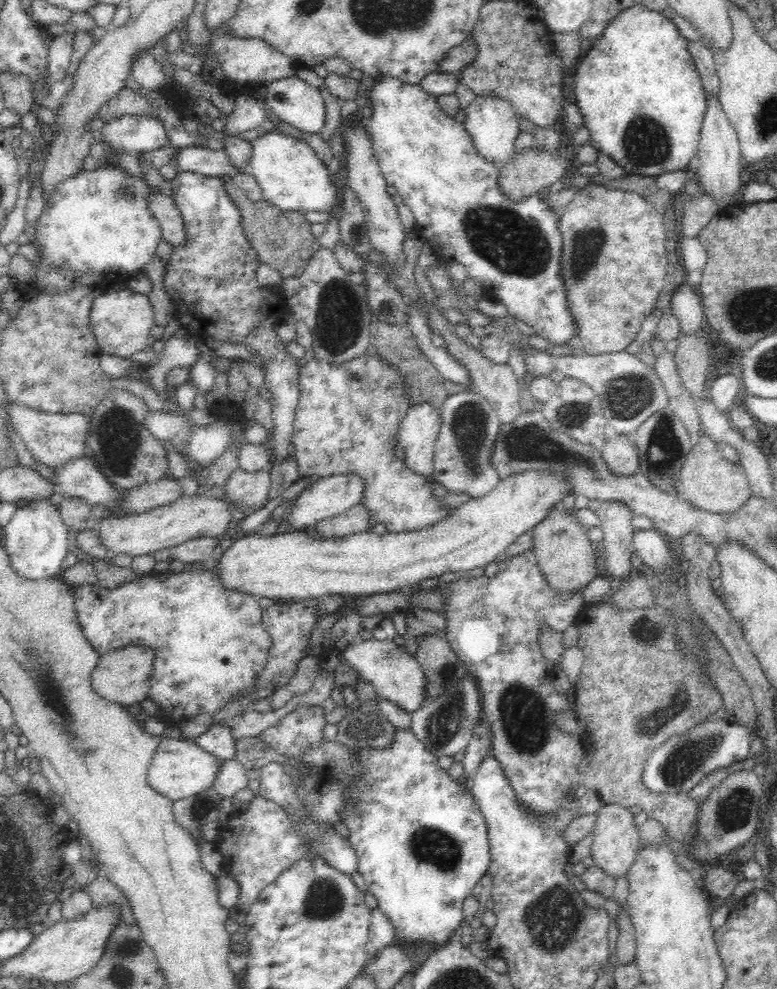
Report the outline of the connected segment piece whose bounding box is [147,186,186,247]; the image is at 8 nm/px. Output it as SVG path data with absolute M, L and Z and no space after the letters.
M147 186L148 189L151 189L148 195L148 208L150 212L154 215L155 221L160 225L160 230L164 240L172 244L174 247L179 247L185 243L186 233L185 233L185 222L183 221L182 215L178 207L175 205L175 200L173 197L166 195L164 192L160 192L158 188L151 188Z

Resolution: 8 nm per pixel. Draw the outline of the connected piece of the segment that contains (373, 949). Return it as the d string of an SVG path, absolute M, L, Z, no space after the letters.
M378 907L373 908L370 912L369 939L365 948L367 960L370 961L370 958L392 944L396 944L394 926Z

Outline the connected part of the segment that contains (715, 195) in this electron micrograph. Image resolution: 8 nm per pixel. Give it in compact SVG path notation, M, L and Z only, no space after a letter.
M706 95L706 110L697 150L700 159L698 182L700 182L701 190L708 196L714 200L724 200L724 198L735 196L739 192L740 186L742 186L740 172L745 165L740 152L737 132L730 124L717 98L718 96Z

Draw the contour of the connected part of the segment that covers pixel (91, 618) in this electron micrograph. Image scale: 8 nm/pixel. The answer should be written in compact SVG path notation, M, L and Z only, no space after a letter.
M197 567L192 571L172 572L168 578L164 572L144 574L111 589L101 587L99 583L75 585L73 599L78 624L82 625L84 636L99 655L132 643L154 647L156 658L147 696L162 707L156 717L168 726L174 726L200 713L214 715L228 702L233 702L232 697L237 693L246 696L256 690L255 678L266 664L271 638L263 627L263 609L257 597L226 589L218 571Z

